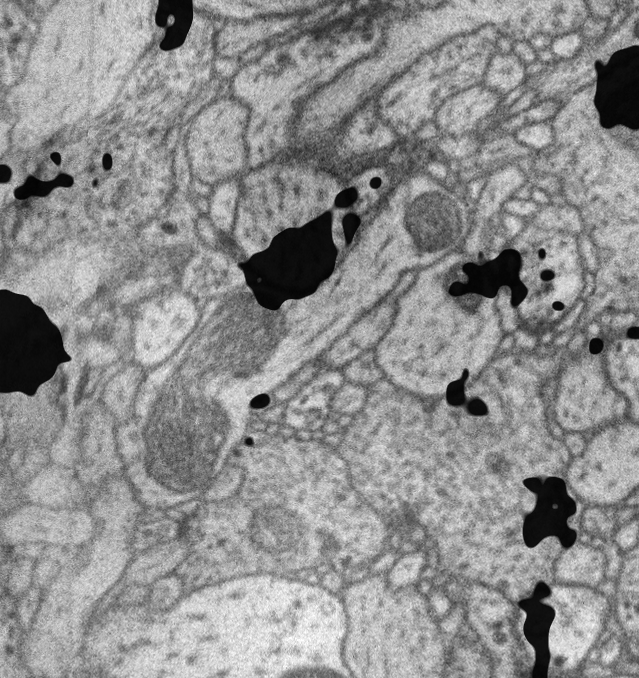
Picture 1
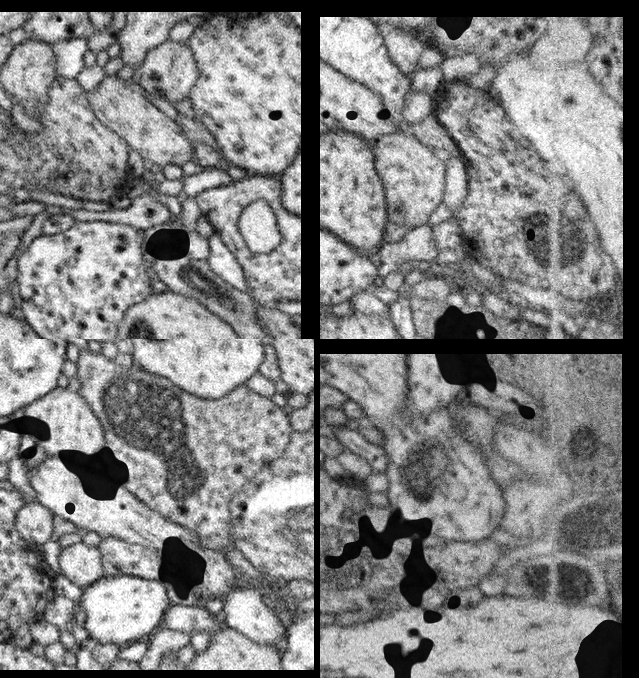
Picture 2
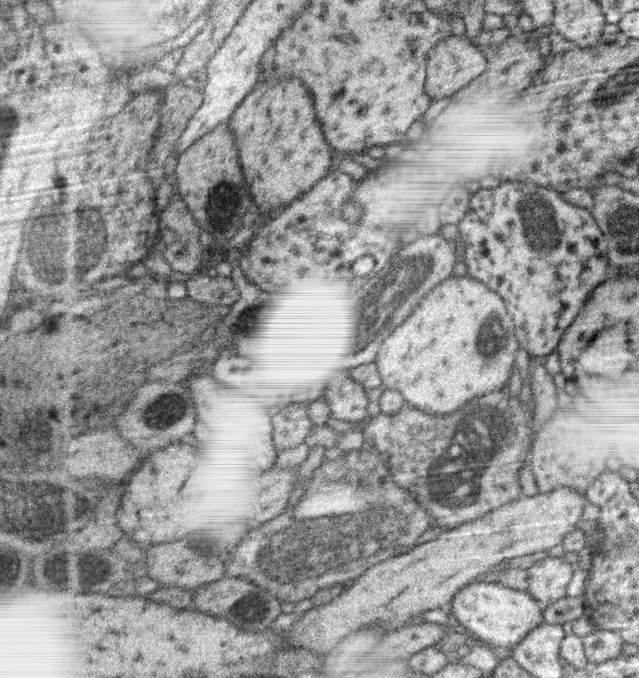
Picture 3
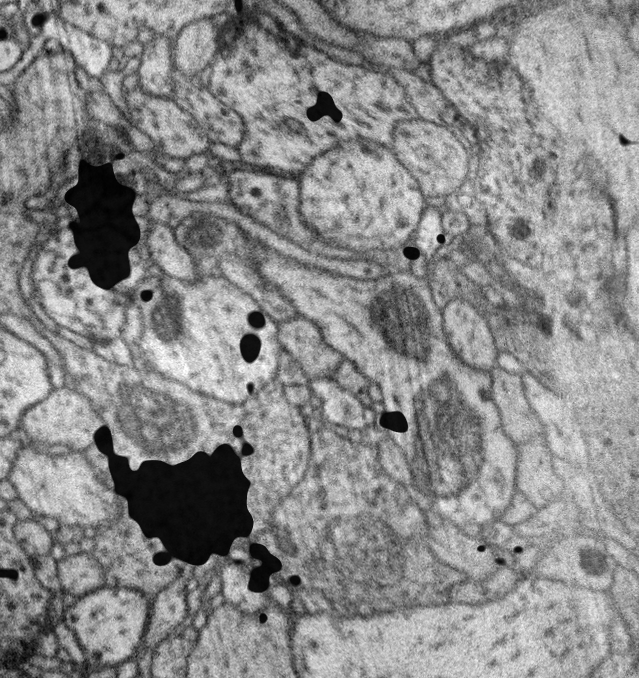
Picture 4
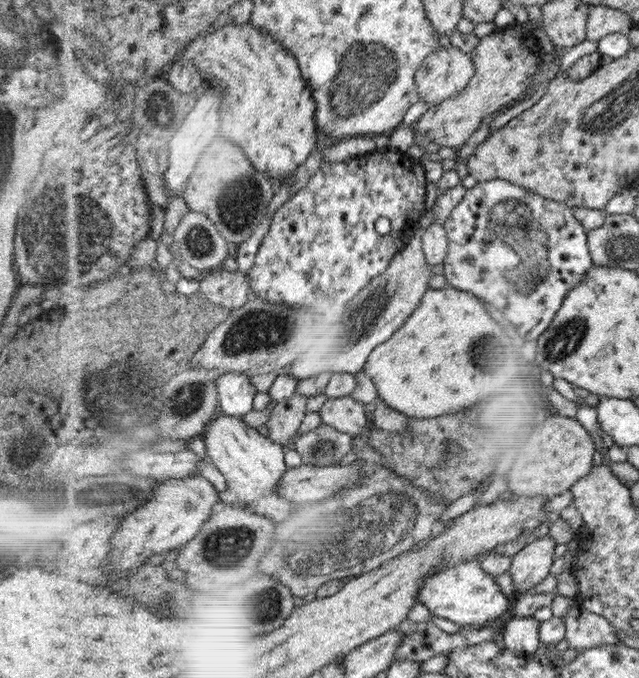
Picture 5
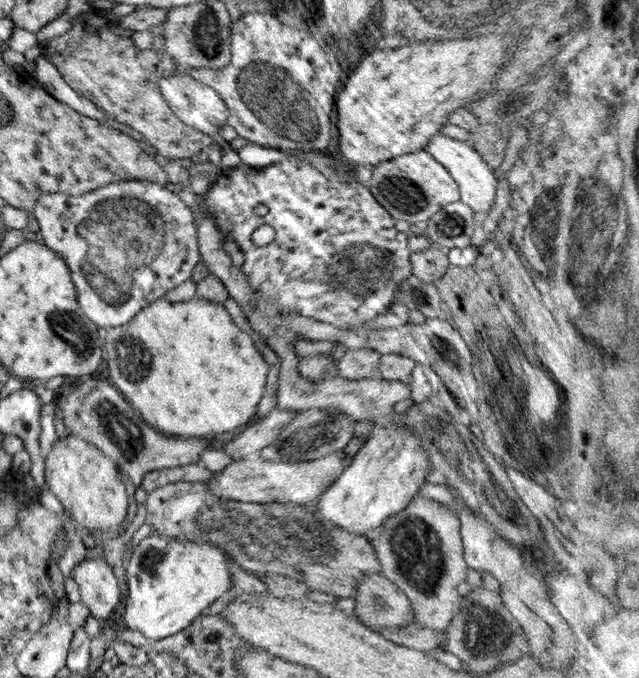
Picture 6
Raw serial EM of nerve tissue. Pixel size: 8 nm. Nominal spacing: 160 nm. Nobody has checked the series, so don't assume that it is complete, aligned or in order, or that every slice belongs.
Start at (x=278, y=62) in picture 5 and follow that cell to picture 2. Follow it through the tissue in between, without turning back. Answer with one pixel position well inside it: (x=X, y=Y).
(x=334, y=185)

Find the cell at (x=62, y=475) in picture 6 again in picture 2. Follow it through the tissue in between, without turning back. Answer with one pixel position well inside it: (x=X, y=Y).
(x=60, y=422)

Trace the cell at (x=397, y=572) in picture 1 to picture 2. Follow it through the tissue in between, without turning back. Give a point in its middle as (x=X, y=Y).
(x=245, y=612)

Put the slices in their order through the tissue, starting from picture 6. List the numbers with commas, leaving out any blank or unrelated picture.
6, 5, 3, 2, 4, 1

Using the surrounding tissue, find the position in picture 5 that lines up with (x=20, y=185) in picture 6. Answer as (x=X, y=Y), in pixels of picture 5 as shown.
(x=596, y=189)

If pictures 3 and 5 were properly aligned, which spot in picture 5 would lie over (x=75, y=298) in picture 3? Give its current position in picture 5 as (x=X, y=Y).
(x=78, y=285)

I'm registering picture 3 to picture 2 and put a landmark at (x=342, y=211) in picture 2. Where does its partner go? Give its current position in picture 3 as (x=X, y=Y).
(x=280, y=196)

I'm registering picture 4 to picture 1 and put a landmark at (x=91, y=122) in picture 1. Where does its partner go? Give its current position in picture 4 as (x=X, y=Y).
(x=567, y=133)

